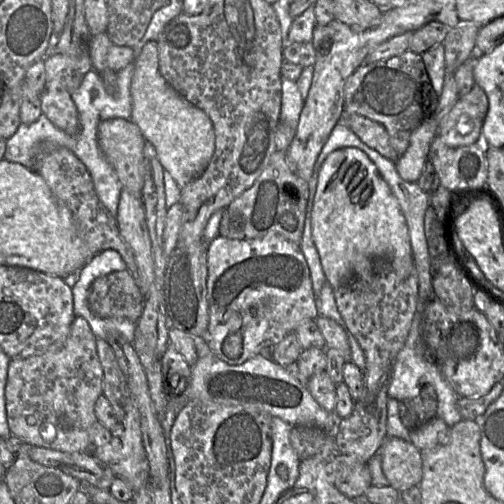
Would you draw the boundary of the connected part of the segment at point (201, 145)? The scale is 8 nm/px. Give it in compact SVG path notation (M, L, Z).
M149 41L143 46L140 55L134 60L134 67L130 84L132 99L130 120L139 128L145 141L153 145L160 164L181 189L204 172L213 155L215 134L212 122L203 110L187 101L162 77L159 71L159 56L156 41Z

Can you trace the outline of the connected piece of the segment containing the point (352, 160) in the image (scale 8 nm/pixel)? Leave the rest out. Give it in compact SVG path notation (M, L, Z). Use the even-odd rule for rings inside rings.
M344 147L332 151L322 163L319 174L316 192L313 199L313 206L311 211L311 226L312 226L312 238L315 247L318 251L323 273L326 281L331 285L333 289L348 285L352 281L359 279L360 277L370 276L375 271L375 264L381 263L384 265L384 261L389 263L390 268L399 277L409 277L410 274L415 273L415 265L412 257L412 251L410 246L409 234L405 218L400 210L396 197L391 192L388 184L380 176L374 163L368 158L368 156L358 148Z

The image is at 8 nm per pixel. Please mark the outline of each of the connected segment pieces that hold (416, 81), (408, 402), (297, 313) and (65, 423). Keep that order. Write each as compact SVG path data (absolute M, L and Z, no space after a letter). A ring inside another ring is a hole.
M407 49L399 55L360 65L345 82L343 110L382 124L390 145L402 155L409 145L412 131L434 113L438 100L421 54Z
M430 384L425 385L417 396L399 401L399 413L402 423L409 430L421 426L436 416L437 404L438 397L434 387Z
M274 234L249 240L218 235L208 242L207 251L208 345L222 361L240 365L281 342L302 321L317 318L310 271L300 244ZM240 328L243 333L241 355L228 358L222 353L222 343L226 336Z
M76 316L69 335L53 343L46 352L25 359L11 359L5 386L6 415L11 434L28 445L70 453L91 451L90 429L97 420L95 403L103 394L103 368L96 339L87 321Z

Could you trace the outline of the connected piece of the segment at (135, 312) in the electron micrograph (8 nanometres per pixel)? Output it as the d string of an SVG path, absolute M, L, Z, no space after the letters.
M127 269L95 279L88 290L87 304L98 318L125 318L137 323L143 313L144 298Z

